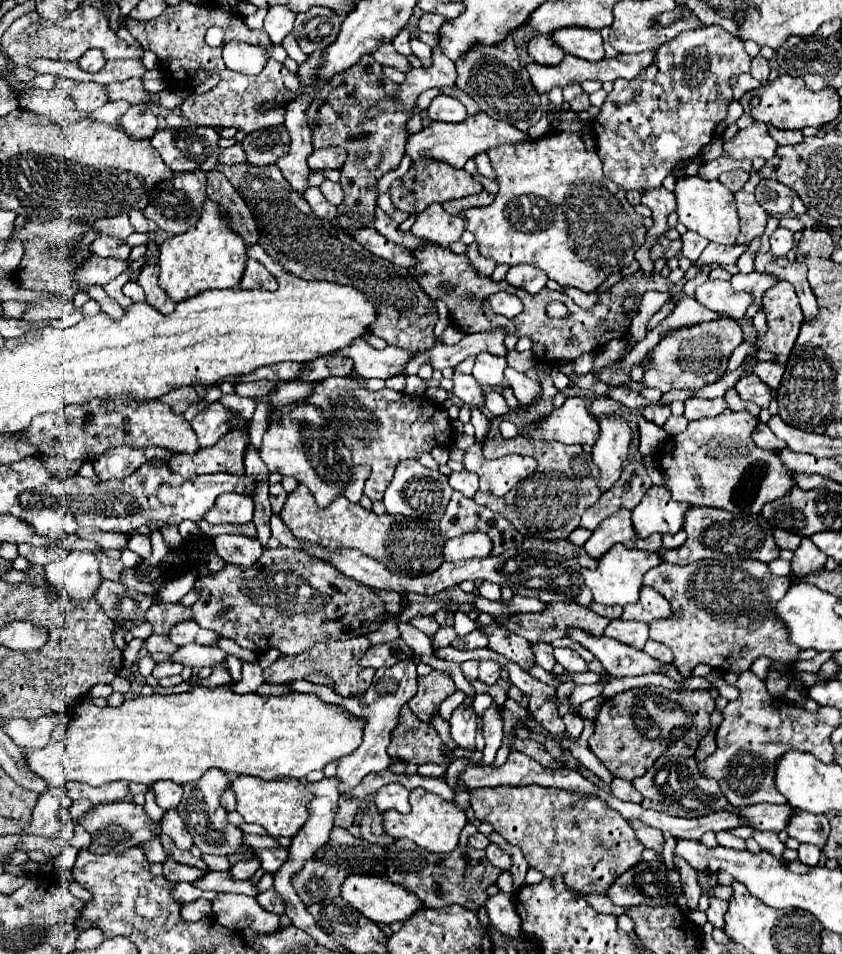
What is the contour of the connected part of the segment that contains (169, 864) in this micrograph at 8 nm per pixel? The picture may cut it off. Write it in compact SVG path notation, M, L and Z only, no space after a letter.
M170 856L164 862L164 878L170 880L170 882L196 882L204 874L206 874L206 870L198 870L198 868L192 868L192 866L178 864Z

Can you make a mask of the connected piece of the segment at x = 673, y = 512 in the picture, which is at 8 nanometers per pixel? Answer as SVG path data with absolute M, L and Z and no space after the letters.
M652 486L632 510L632 524L638 538L650 534L676 534L682 528L688 504L674 502L664 486Z

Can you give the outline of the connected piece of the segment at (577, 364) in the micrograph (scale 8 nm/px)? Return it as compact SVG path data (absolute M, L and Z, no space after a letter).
M594 352L592 354L584 354L580 358L574 360L574 368L576 368L576 374L588 374L592 370L592 364L594 364Z

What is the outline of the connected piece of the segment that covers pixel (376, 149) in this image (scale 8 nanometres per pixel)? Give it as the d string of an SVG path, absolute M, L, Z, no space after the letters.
M364 54L356 66L348 72L340 72L332 78L332 82L324 88L324 92L312 102L308 108L308 124L312 128L312 144L314 148L340 146L346 148L346 166L342 168L342 190L344 202L338 206L338 224L344 230L366 228L374 218L376 208L376 182L392 168L398 168L404 156L404 140L408 136L408 112L386 112L376 114L374 118L366 118L366 112L376 108L380 100L388 94L394 94L398 84L384 76L382 64L378 64L372 54Z

